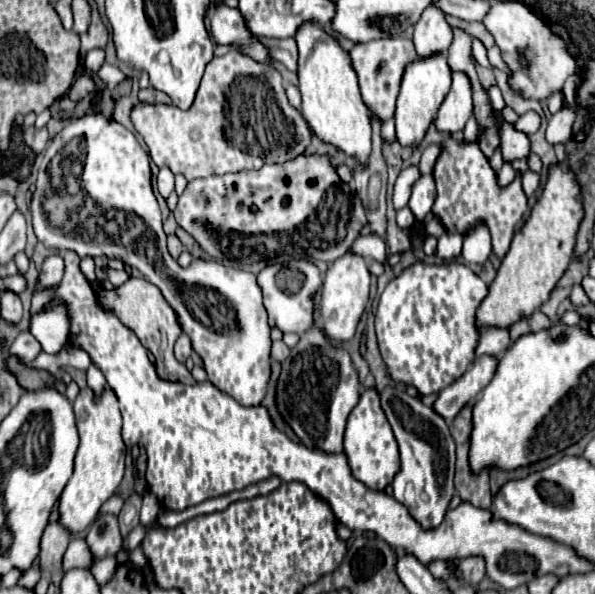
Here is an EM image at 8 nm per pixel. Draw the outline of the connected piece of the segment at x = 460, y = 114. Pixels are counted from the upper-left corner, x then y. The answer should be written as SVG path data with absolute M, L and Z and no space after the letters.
M453 73L451 93L445 97L437 115L439 131L461 131L473 113L473 91L465 73Z

